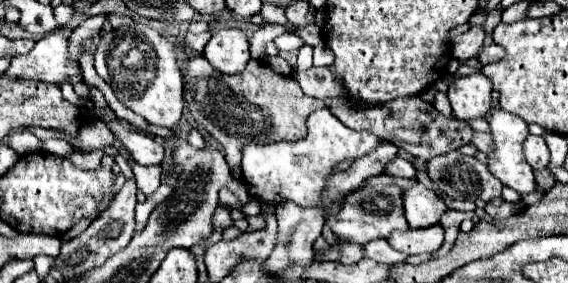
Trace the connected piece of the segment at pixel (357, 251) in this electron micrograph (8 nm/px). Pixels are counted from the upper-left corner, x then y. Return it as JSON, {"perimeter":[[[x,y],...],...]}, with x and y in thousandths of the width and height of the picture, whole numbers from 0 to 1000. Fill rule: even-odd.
{"perimeter":[[[600,862],[600,926],[604,933],[625,933],[632,912],[639,912],[639,869],[621,869],[621,862]]]}

